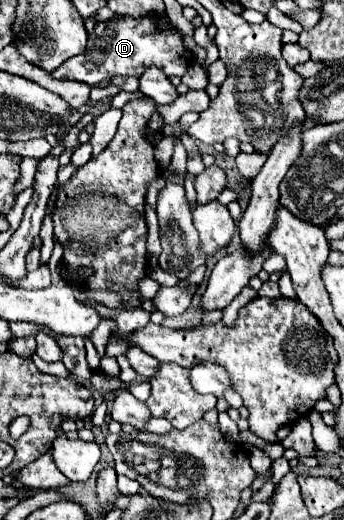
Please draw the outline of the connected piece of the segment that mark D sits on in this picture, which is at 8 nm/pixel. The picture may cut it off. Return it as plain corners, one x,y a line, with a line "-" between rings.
115,16
95,26
89,34
89,42
83,54
63,62
53,76
61,80
77,80
89,86
99,84
101,80
109,80
115,76
141,76
149,66
161,68
167,76
183,76
193,62
191,50
183,46
183,34
167,26
167,32
155,32
151,20
131,20
131,16

